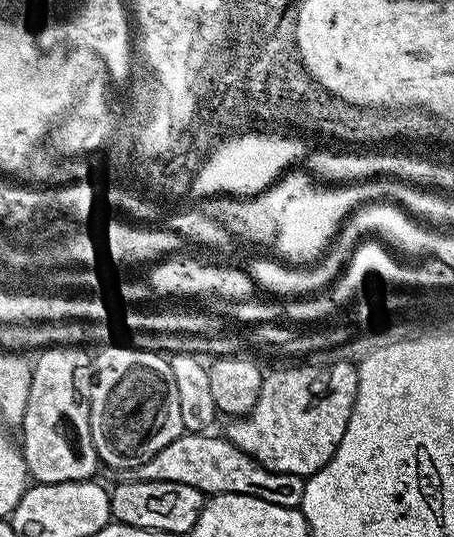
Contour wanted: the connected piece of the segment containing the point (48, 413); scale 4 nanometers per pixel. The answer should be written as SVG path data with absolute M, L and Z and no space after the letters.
M84 348L75 349L42 349L32 362L31 395L27 399L27 411L23 423L19 427L19 447L25 456L29 468L29 476L34 482L43 485L55 483L71 483L72 481L87 481L96 478L99 470L95 443L91 439L89 426L89 403L83 389L77 386L77 381L86 380L87 366L91 357Z

